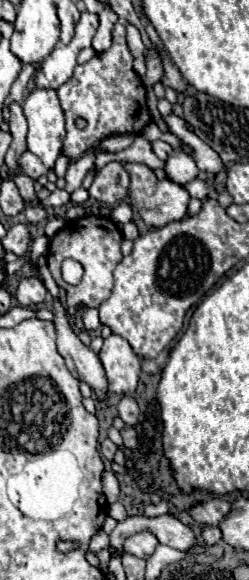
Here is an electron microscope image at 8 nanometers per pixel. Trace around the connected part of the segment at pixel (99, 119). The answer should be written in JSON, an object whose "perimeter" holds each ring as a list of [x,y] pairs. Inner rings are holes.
{"perimeter":[[[122,24],[114,26],[114,42],[110,50],[96,54],[90,62],[82,66],[76,66],[74,76],[58,88],[58,98],[66,114],[66,140],[62,152],[72,160],[80,158],[88,146],[106,136],[138,132],[150,122],[146,90],[132,70],[132,54],[126,46],[126,28]],[[78,118],[86,120],[86,128],[80,130],[76,126]]]}

